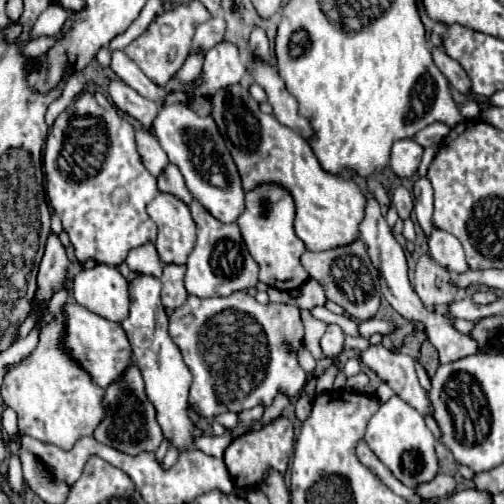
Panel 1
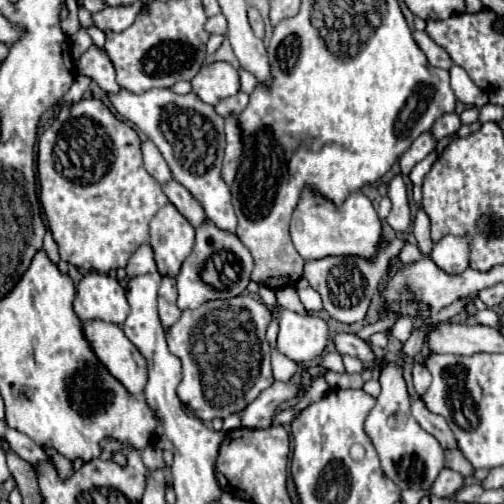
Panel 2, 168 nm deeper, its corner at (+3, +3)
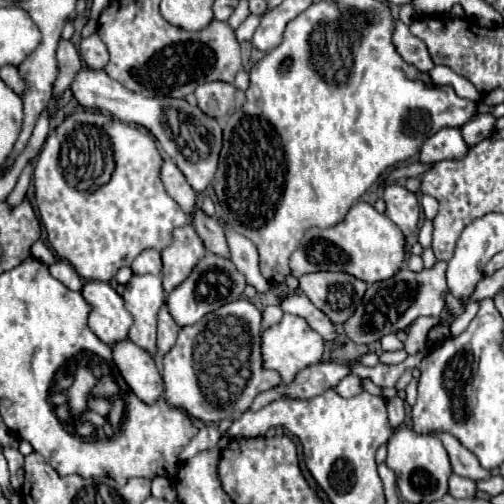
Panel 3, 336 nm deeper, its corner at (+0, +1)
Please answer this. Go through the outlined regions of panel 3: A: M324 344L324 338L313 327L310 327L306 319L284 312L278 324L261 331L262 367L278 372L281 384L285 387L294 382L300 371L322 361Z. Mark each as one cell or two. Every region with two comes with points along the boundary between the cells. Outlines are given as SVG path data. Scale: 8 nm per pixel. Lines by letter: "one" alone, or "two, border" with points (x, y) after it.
A: one

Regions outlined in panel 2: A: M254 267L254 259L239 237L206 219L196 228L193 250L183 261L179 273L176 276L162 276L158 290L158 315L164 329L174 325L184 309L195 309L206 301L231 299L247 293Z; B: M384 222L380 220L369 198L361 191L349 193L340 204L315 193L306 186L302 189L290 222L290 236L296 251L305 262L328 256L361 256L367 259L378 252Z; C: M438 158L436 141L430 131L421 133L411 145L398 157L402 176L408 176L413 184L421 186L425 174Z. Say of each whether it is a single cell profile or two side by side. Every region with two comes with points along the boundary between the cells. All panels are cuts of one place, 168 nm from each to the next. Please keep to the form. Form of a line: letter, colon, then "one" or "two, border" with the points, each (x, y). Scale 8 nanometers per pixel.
A: two, border (176, 276), (176, 305), (181, 310)
B: one
C: two, border (435, 150), (431, 150), (420, 160), (410, 170), (408, 175)

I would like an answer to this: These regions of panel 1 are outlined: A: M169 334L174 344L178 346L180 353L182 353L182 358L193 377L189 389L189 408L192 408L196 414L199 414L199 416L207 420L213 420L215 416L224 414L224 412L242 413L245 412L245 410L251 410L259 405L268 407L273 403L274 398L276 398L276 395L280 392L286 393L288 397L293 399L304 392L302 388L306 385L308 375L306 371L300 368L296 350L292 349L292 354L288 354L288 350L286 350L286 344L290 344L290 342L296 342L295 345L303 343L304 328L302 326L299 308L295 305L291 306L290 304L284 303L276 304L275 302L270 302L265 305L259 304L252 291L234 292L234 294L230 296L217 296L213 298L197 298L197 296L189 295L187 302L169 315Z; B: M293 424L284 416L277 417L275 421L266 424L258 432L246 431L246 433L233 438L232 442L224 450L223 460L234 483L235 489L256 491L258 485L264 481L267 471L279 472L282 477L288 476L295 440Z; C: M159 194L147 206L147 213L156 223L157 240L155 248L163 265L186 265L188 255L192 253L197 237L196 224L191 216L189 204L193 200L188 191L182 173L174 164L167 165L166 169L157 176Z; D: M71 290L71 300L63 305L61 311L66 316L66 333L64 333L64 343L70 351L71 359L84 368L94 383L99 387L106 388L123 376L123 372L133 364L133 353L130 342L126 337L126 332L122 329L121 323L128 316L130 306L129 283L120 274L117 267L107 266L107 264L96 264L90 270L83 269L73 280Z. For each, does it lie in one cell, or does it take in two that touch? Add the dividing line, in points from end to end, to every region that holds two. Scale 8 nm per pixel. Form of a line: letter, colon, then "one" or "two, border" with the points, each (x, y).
A: one
B: one
C: two, border (159, 192), (171, 193), (188, 205)
D: two, border (72, 301), (76, 301), (92, 312), (111, 321), (120, 323)

